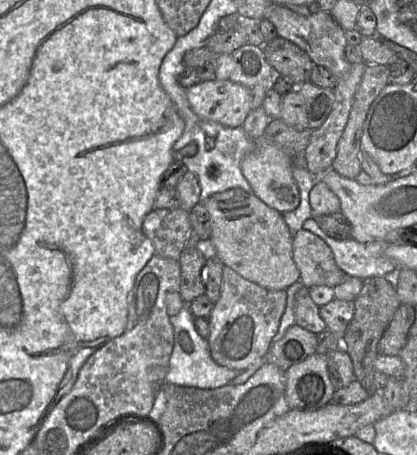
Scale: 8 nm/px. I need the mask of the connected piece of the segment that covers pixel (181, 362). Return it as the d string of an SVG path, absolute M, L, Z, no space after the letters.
M187 304L182 307L177 315L169 318L174 330L174 346L168 373L165 377L165 385L214 389L231 383L241 371L220 366L213 360L208 341L202 338L195 328L194 317L190 311L190 304Z

